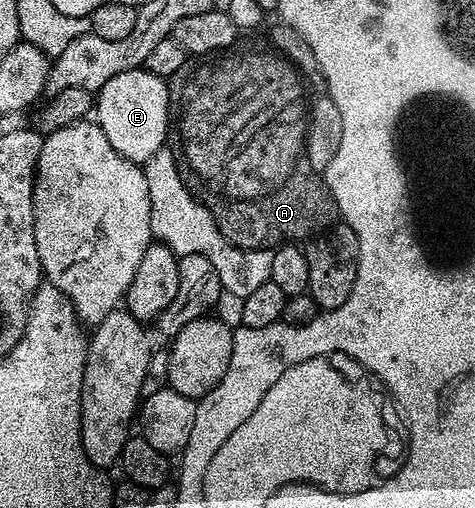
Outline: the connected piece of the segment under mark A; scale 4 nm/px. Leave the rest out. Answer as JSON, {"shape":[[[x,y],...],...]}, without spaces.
{"shape":[[[180,142],[176,144],[175,154],[177,168],[189,192],[204,203],[225,240],[234,247],[255,251],[308,241],[334,226],[338,218],[337,204],[325,186],[324,178],[313,179],[313,171],[309,171],[301,147],[297,147],[297,155],[293,155],[293,163],[289,163],[289,171],[285,171],[281,183],[273,183],[273,187],[261,191],[261,195],[229,195],[229,191],[220,191],[205,179],[205,175],[201,175],[201,171],[197,171],[197,167],[193,167],[193,159],[189,159],[185,146]]]}

